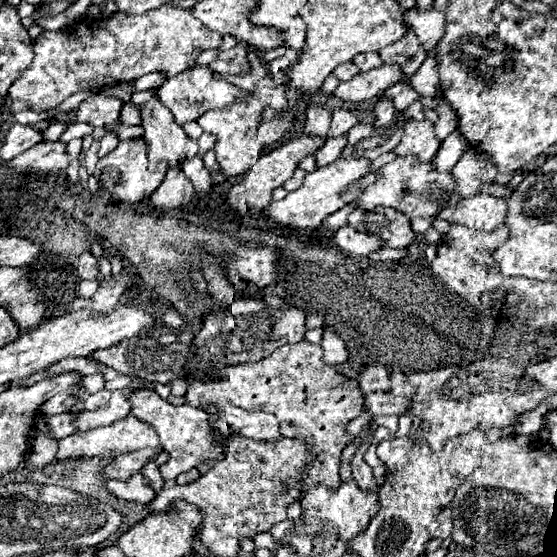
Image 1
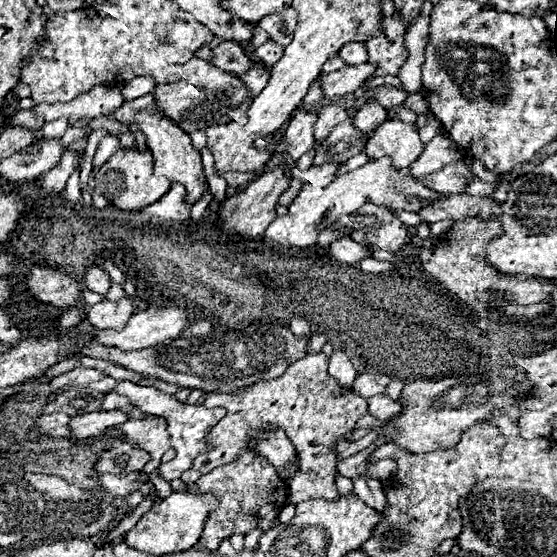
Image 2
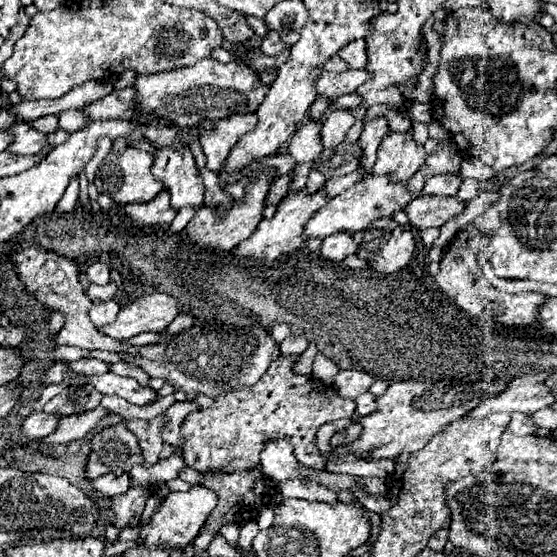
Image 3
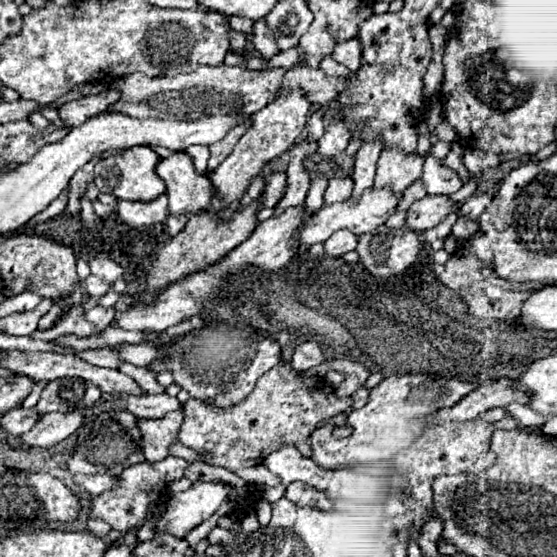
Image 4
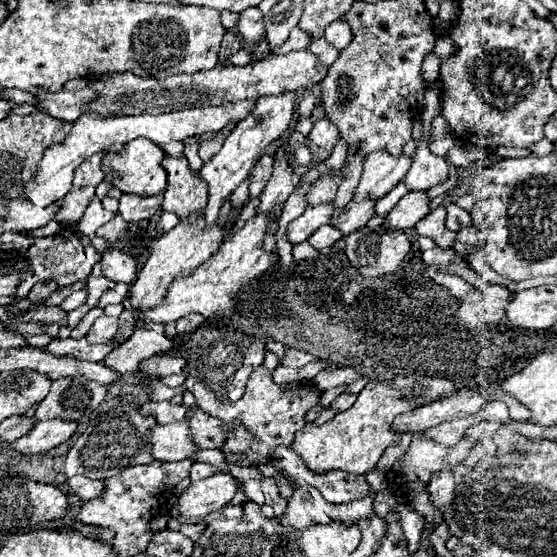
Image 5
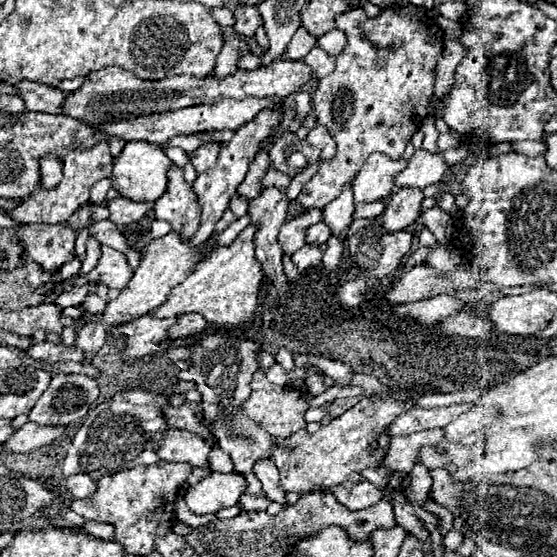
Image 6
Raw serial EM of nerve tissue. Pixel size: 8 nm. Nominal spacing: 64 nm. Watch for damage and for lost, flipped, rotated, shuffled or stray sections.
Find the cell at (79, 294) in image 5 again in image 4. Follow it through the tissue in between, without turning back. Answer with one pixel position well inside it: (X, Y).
(22, 325)

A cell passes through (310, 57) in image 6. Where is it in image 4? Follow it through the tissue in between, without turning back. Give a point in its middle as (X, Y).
(334, 69)

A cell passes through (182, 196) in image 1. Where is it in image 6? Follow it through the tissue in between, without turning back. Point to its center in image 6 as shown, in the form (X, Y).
(123, 210)

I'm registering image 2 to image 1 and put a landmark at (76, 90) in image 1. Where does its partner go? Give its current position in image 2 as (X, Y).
(88, 80)

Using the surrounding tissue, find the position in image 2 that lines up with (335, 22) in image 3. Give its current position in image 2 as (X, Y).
(328, 22)

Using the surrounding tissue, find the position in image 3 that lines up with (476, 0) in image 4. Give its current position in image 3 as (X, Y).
(472, 7)

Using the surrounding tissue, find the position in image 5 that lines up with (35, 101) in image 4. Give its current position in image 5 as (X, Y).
(31, 99)

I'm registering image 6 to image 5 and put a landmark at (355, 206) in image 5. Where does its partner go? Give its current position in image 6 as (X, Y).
(357, 203)

